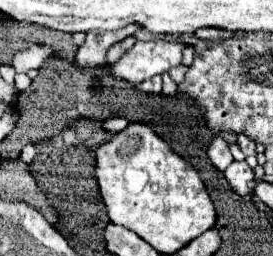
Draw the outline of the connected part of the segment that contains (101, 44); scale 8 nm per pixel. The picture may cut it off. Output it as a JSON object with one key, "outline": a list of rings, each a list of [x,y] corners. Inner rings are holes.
{"outline":[[[134,24],[114,32],[88,32],[86,42],[82,44],[82,48],[78,48],[76,62],[80,66],[102,66],[106,64],[106,52],[110,50],[110,46],[132,34],[134,34]]]}

